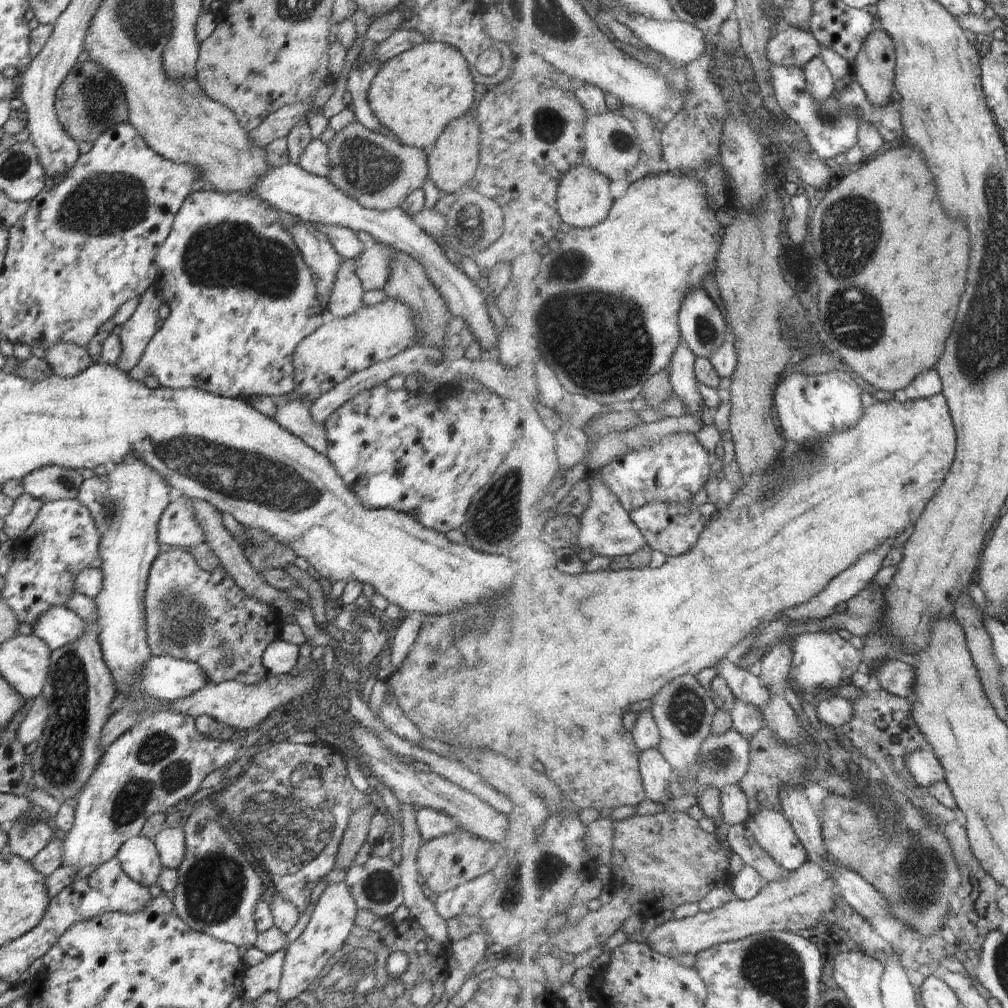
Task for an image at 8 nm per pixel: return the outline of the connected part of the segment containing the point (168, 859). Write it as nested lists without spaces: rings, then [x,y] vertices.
[[[182,827],[162,828],[153,839],[163,868],[178,870],[186,855],[185,836]]]

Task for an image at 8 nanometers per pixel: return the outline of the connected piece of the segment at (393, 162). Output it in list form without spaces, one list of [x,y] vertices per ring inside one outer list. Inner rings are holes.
[[[359,121],[336,132],[330,141],[328,156],[329,182],[370,210],[388,211],[402,207],[414,190],[423,187],[428,174],[425,150],[402,145],[381,133],[372,132]]]

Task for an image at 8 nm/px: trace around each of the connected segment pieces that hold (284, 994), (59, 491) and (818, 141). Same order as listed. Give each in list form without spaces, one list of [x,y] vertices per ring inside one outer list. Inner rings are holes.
[[[345,882],[327,886],[315,905],[313,917],[302,935],[286,947],[283,974],[276,992],[281,1003],[293,1000],[315,983],[328,960],[343,946],[355,926],[357,906]]]
[[[46,466],[22,478],[24,491],[45,502],[77,499],[83,477],[79,471]]]
[[[772,64],[772,84],[776,90],[776,98],[782,106],[782,110],[791,117],[807,135],[814,154],[819,158],[836,158],[840,154],[847,155],[859,142],[860,124],[870,122],[882,132],[887,143],[902,138],[904,134],[904,116],[900,104],[890,102],[886,106],[874,106],[867,96],[864,86],[858,81],[846,85],[842,92],[820,102],[814,98],[814,94],[808,90],[808,80],[805,69],[799,67],[786,67]]]

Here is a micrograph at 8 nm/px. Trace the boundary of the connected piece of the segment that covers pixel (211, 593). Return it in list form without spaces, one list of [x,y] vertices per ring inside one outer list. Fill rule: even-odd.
[[[172,548],[162,549],[158,556],[156,556],[156,560],[154,560],[150,568],[150,574],[148,574],[148,586],[146,588],[146,594],[144,594],[146,636],[148,636],[148,647],[150,648],[150,653],[159,656],[169,655],[173,658],[190,661],[196,664],[198,668],[204,672],[204,678],[206,678],[208,683],[236,680],[236,682],[246,685],[257,684],[260,680],[263,680],[266,673],[262,660],[262,655],[266,646],[280,639],[280,630],[282,626],[281,617],[277,613],[272,614],[272,612],[270,612],[270,614],[267,614],[264,602],[258,602],[258,600],[255,600],[252,596],[248,596],[248,594],[246,594],[246,592],[244,592],[244,590],[242,590],[242,588],[230,578],[230,574],[226,572],[222,565],[218,566],[214,572],[205,572],[196,565],[194,558],[190,556],[187,550],[190,551],[190,548],[186,548],[186,550]]]

